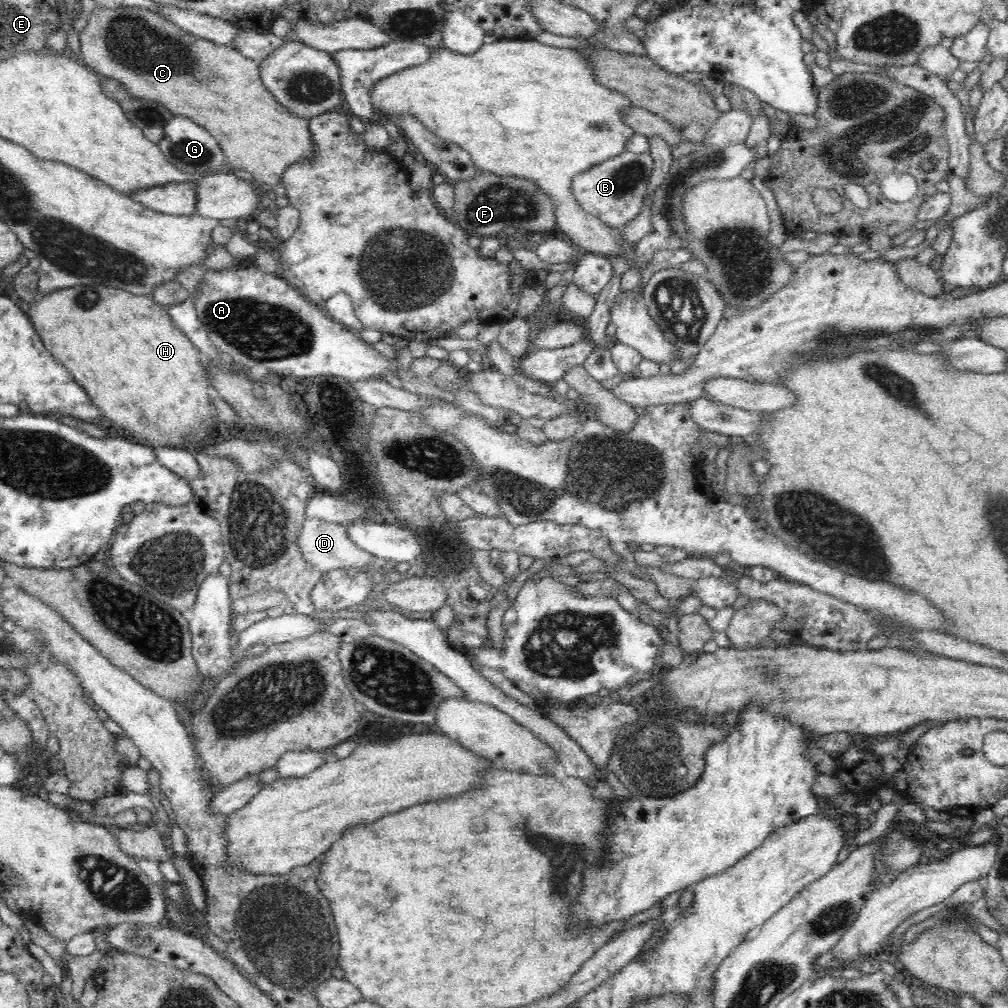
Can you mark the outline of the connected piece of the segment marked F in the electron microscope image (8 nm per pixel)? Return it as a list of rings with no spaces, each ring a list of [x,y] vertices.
[[[482,168],[475,170],[473,177],[452,183],[456,191],[454,212],[457,226],[468,231],[469,236],[477,240],[484,236],[499,236],[521,231],[527,234],[548,232],[557,229],[558,213],[552,195],[544,193],[534,179],[512,175],[498,175]]]

